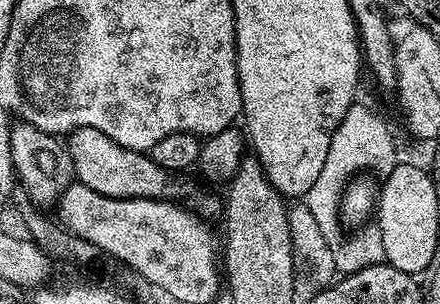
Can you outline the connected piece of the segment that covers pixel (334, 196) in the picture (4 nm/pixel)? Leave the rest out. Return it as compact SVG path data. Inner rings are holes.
M350 106L348 112L344 112L344 120L340 120L336 132L330 135L328 160L324 160L324 169L320 171L320 176L316 176L316 184L312 184L312 188L304 196L306 205L311 209L312 215L316 216L324 240L330 246L339 275L355 274L369 266L377 266L385 259L384 241L381 240L377 225L363 225L355 229L358 231L351 238L342 238L338 222L340 223L342 195L351 181L365 175L362 174L365 170L375 170L379 176L385 176L395 163L396 145L394 146L394 134L390 131L389 124L366 106Z

